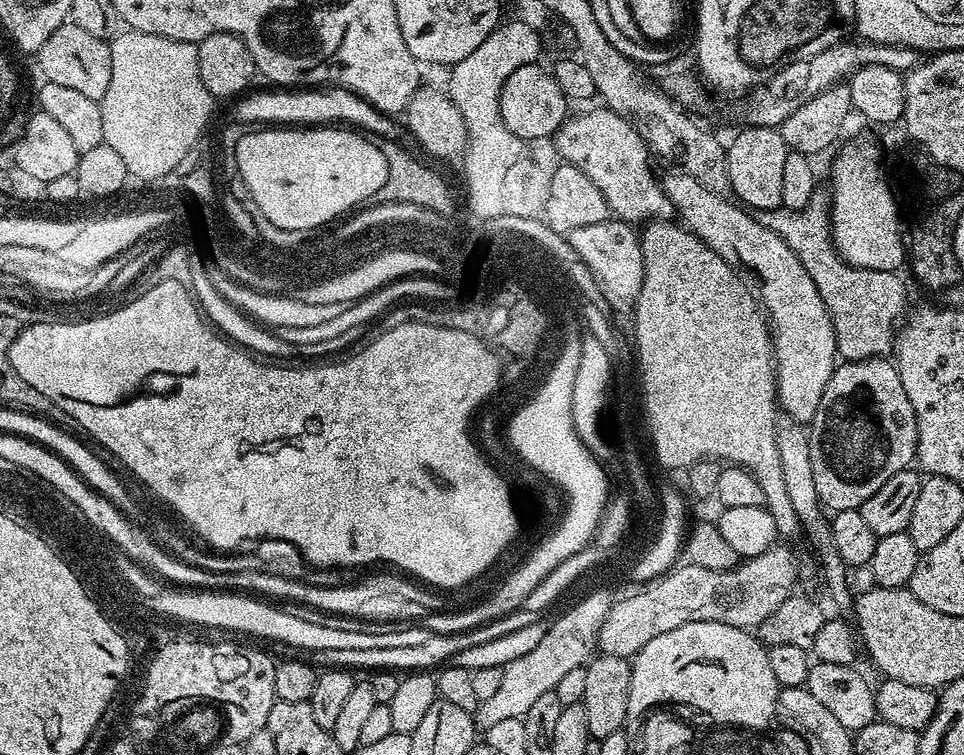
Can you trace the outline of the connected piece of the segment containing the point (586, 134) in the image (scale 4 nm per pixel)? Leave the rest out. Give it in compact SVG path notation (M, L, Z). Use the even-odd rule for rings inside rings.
M597 106L581 116L569 115L557 130L554 143L561 161L572 164L598 186L615 219L640 226L650 220L667 220L673 215L670 198L664 196L661 181L658 176L656 180L648 165L647 144L628 121L610 109Z

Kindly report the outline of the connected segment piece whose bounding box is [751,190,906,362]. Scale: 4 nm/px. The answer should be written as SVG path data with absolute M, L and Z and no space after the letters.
M818 190L808 205L797 212L781 206L772 210L753 208L751 213L761 226L774 230L794 250L798 262L806 266L806 274L814 278L814 286L818 286L818 294L822 294L832 319L839 359L847 362L883 357L893 351L898 321L906 312L904 284L896 272L855 268L836 253L832 247L829 204L829 193Z

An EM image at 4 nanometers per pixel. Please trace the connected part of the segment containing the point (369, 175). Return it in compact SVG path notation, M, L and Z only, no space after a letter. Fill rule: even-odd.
M264 132L264 136L240 140L240 173L243 180L248 180L250 198L264 208L266 218L284 228L308 228L361 201L360 196L368 196L380 186L379 163L375 149L368 148L364 140L356 140L356 136L344 136L344 132Z

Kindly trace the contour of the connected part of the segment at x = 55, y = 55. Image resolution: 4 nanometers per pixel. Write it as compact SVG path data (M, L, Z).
M66 22L62 26L58 26L58 30L54 30L54 34L50 34L50 38L46 38L46 43L41 46L40 51L35 53L34 60L40 67L40 72L44 75L43 79L47 82L58 82L58 86L67 86L80 93L86 94L86 98L94 98L101 101L103 95L106 94L107 86L110 84L111 78L111 50L108 40L99 40L94 38L94 34L82 30L82 26Z

